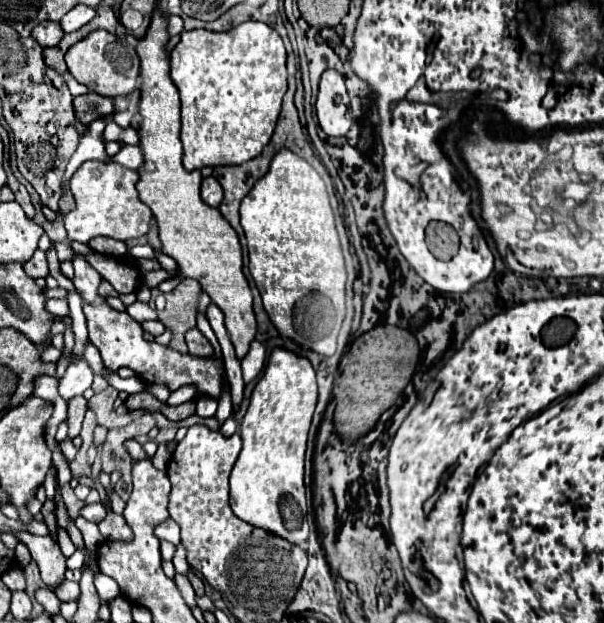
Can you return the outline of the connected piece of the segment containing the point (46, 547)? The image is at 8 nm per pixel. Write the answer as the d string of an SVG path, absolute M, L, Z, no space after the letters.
M17 532L17 540L25 542L33 560L39 564L41 578L49 588L57 588L65 580L67 558L63 556L59 542L51 536L33 536L29 532Z

